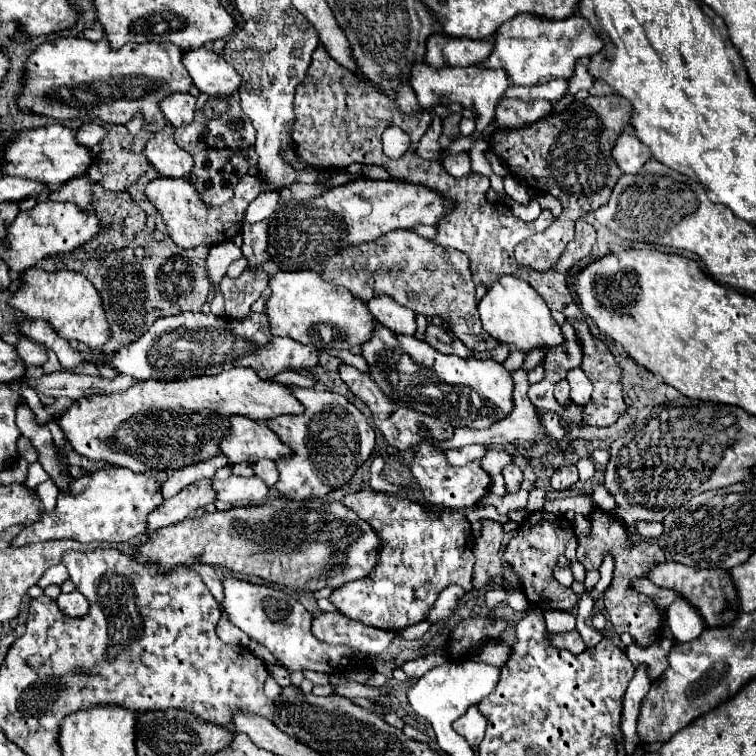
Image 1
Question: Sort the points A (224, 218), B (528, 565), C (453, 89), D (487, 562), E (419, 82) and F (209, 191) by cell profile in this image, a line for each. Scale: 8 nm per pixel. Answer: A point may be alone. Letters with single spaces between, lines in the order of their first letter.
A
B
C E
D
F

